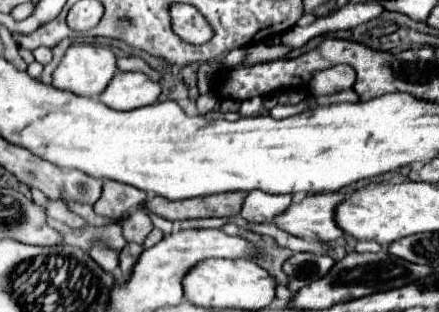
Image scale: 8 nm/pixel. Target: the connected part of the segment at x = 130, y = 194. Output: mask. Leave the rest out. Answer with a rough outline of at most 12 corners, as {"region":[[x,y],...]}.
{"region":[[104,181],[94,211],[120,219],[130,207],[146,201],[146,193],[116,181]]}

